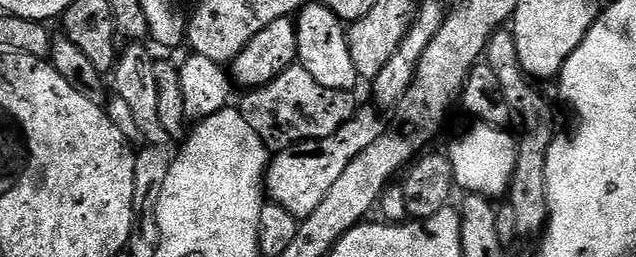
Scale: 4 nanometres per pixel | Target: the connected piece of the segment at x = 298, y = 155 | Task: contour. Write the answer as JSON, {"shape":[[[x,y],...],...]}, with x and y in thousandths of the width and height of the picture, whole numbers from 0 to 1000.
{"shape":[[[566,416],[557,459],[517,521],[517,537],[483,545],[476,560],[462,560],[459,576],[434,588],[425,611],[417,689],[417,747],[425,790],[448,802],[454,833],[472,848],[492,833],[492,817],[505,802],[511,755],[517,755],[524,708],[530,708],[530,689],[542,665],[542,646],[549,646],[568,584],[586,568],[604,506],[605,479],[586,424]]]}

